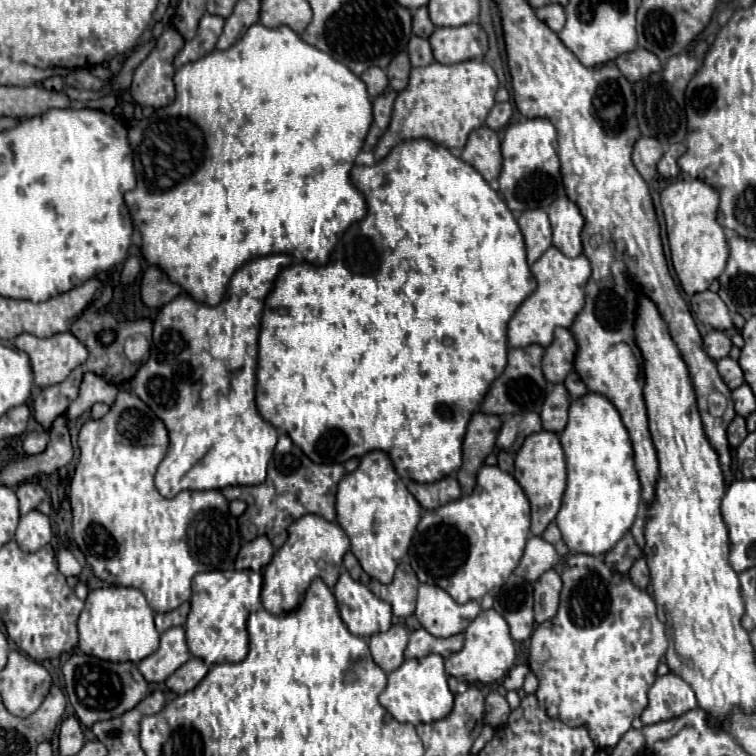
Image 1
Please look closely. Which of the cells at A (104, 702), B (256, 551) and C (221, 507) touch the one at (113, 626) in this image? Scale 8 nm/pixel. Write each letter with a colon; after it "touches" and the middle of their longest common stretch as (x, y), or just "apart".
A: touches (104, 659)
B: apart
C: touches (136, 589)

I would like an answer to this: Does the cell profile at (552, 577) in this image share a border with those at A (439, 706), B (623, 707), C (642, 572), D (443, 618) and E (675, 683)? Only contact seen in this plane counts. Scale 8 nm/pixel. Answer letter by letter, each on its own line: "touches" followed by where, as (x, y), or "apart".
A: apart
B: touches (559, 601)
C: apart
D: apart
E: apart

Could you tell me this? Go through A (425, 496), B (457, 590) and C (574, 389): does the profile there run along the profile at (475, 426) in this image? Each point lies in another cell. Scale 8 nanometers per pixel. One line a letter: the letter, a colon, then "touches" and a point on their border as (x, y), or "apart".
A: touches (458, 483)
B: touches (475, 482)
C: apart

